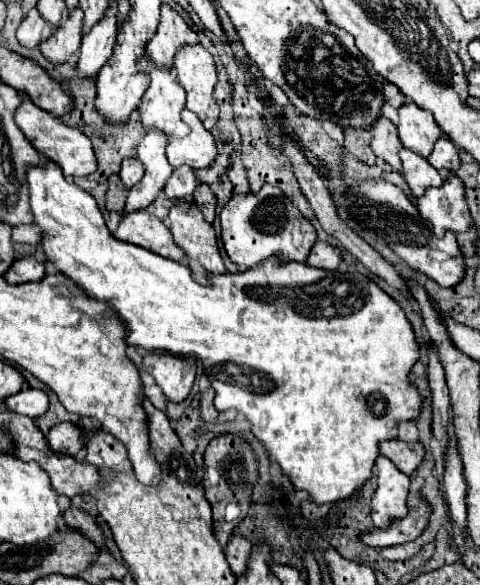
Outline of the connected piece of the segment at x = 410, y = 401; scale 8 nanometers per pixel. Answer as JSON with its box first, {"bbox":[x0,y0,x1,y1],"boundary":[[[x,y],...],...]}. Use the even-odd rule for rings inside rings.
{"bbox":[27,160,421,504],"boundary":[[[45,160],[39,166],[27,166],[27,182],[29,182],[29,204],[31,204],[31,214],[33,214],[33,224],[41,228],[41,248],[45,254],[45,260],[55,264],[55,268],[65,274],[77,288],[81,288],[89,298],[95,300],[105,300],[111,310],[117,314],[117,318],[123,322],[127,336],[125,342],[129,346],[139,346],[145,350],[163,350],[171,352],[175,356],[191,356],[199,358],[203,362],[203,370],[207,372],[207,378],[211,380],[211,386],[215,390],[215,410],[225,412],[225,410],[237,410],[243,414],[249,424],[253,436],[263,444],[267,450],[269,458],[273,458],[281,472],[289,478],[291,486],[295,490],[305,490],[309,498],[315,504],[331,504],[339,500],[351,498],[373,474],[373,464],[375,458],[379,456],[379,442],[381,440],[391,440],[397,438],[397,422],[401,420],[413,420],[419,416],[419,406],[421,406],[421,396],[417,394],[415,388],[407,384],[407,376],[413,368],[413,364],[419,360],[419,346],[415,344],[415,334],[405,318],[405,312],[401,306],[385,294],[373,280],[359,272],[327,272],[327,270],[315,270],[311,266],[291,262],[289,266],[277,266],[277,262],[265,262],[265,266],[255,266],[253,270],[245,270],[239,274],[207,274],[209,284],[197,284],[191,278],[191,272],[187,266],[181,262],[167,260],[163,256],[157,256],[145,248],[139,248],[135,244],[121,242],[113,238],[113,234],[107,230],[103,214],[95,202],[95,198],[85,192],[83,188],[71,184],[65,180],[61,168]]]}

